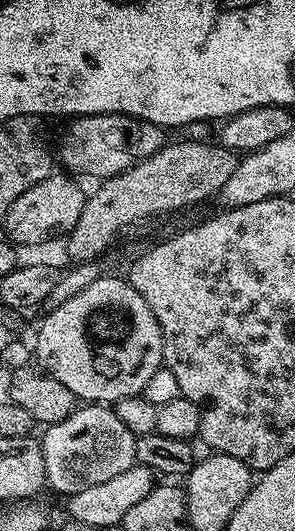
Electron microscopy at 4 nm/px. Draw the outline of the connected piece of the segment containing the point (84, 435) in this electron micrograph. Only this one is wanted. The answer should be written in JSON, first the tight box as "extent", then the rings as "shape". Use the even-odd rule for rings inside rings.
{"extent":[40,404,136,496],"shape":[[[106,404],[79,405],[68,417],[59,422],[51,422],[45,427],[46,435],[40,441],[44,452],[44,472],[46,486],[54,489],[61,496],[69,496],[76,492],[84,492],[84,488],[93,488],[96,484],[104,484],[104,480],[112,480],[112,476],[120,476],[120,472],[128,472],[136,458],[136,435],[124,428],[114,410]]]}

